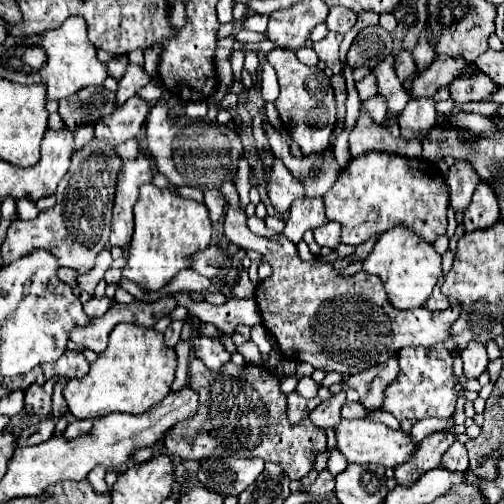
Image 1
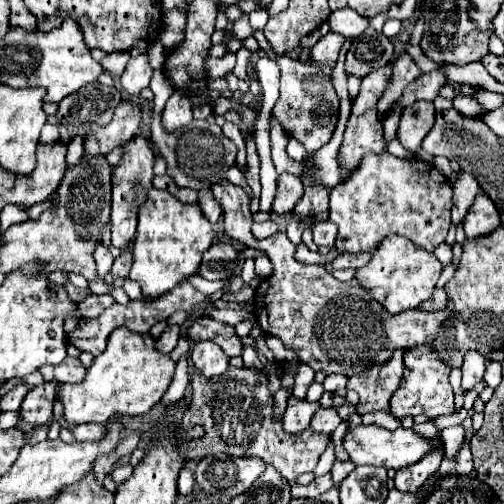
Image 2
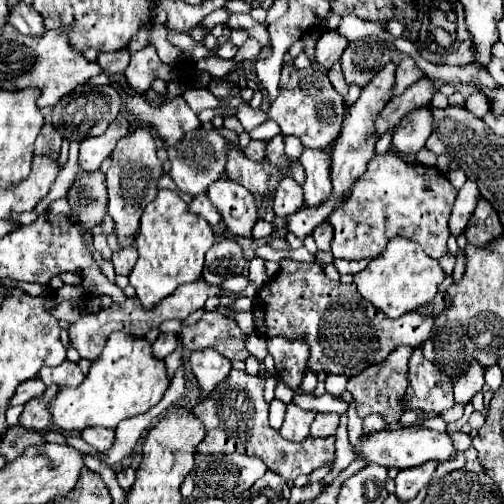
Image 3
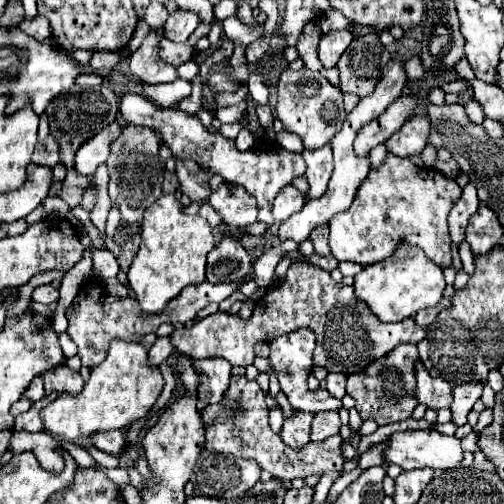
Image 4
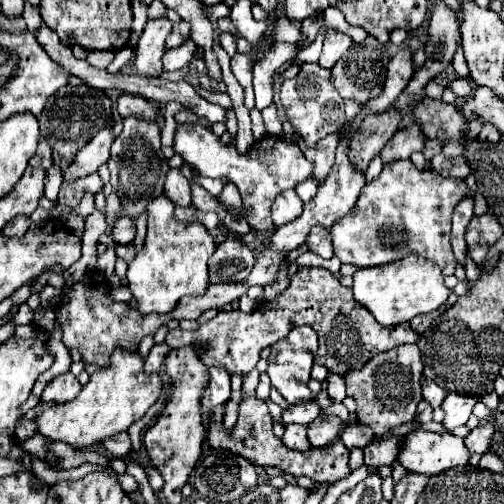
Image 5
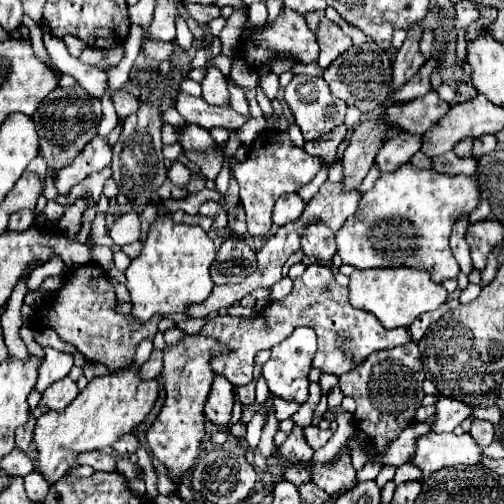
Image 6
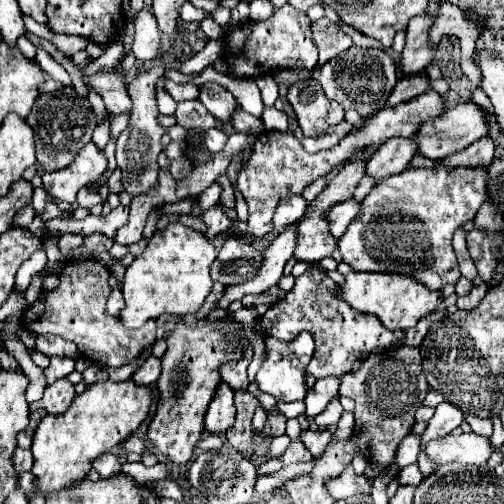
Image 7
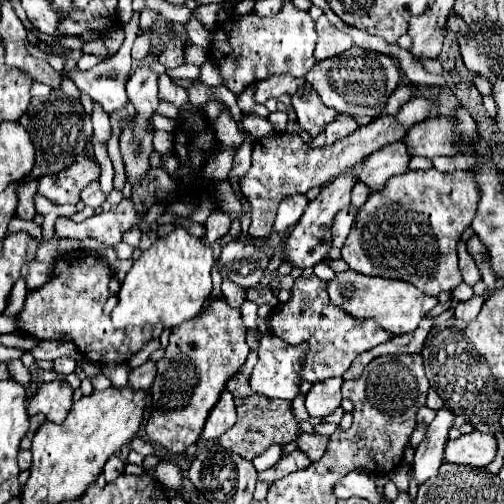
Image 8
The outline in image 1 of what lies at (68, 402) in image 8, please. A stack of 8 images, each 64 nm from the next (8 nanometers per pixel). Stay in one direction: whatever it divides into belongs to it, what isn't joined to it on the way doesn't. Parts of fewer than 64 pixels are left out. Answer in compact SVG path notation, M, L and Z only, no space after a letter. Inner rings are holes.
M66 350L66 354L60 360L44 364L42 370L44 370L46 378L58 376L58 378L66 378L66 380L72 380L72 378L80 380L80 378L84 378L88 374L88 362L82 356L82 352Z

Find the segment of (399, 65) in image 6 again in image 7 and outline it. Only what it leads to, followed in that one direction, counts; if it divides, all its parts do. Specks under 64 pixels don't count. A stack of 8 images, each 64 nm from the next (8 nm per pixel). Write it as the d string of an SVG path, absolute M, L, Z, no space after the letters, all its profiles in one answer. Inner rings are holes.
M422 14L410 20L406 28L406 46L402 52L402 72L406 76L414 72L422 72L426 66L432 64L436 48L428 42L428 30L432 28L436 16Z

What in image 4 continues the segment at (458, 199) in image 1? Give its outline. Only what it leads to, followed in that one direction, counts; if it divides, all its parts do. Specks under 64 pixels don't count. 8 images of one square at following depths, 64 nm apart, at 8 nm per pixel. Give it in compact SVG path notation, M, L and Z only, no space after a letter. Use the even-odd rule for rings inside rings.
M468 184L460 196L460 200L454 204L448 222L450 222L450 238L456 246L460 246L460 242L464 240L464 230L468 226L470 216L480 208L480 200L476 194L474 184Z

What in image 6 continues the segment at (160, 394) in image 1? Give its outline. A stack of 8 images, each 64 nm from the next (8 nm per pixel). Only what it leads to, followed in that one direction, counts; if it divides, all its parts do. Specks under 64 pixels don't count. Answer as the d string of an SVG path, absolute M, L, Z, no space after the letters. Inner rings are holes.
M126 366L124 370L100 376L88 382L88 386L76 396L76 400L56 412L48 410L36 422L34 446L38 452L34 470L44 476L48 484L56 484L66 478L76 466L76 458L82 452L94 452L112 446L120 436L132 432L150 414L158 398L158 382L138 378L138 368Z

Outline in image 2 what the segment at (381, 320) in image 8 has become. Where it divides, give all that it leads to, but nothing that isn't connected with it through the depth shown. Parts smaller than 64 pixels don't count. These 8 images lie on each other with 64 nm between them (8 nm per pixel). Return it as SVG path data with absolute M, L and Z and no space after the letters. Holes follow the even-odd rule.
M392 234L378 246L378 250L372 254L372 260L356 272L356 280L360 280L360 286L364 286L370 296L378 300L388 312L398 314L418 308L424 300L428 300L436 288L440 272L442 264L434 254L412 244L408 238Z

